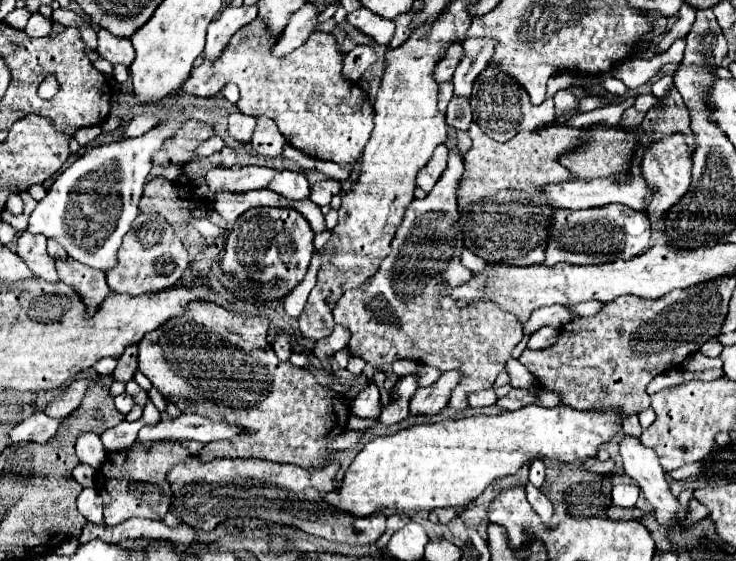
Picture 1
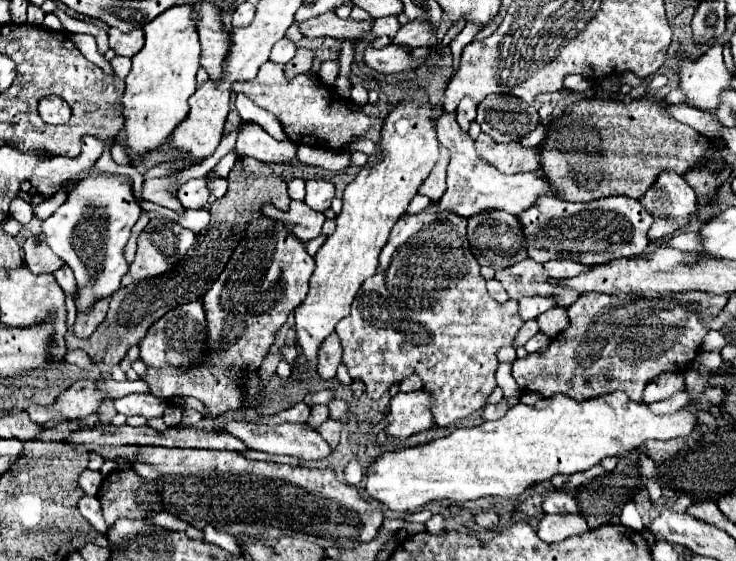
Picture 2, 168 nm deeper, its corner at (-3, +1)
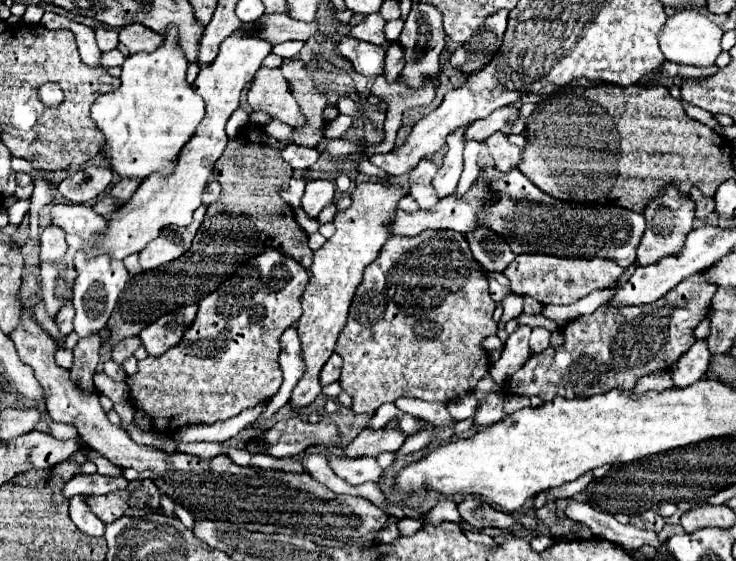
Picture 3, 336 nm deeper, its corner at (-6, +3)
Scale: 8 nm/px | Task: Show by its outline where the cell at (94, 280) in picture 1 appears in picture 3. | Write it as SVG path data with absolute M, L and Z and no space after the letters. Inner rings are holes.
M93 332L89 338L81 338L73 348L75 362L71 366L71 380L87 390L95 390L93 386L93 372L99 364L99 332Z

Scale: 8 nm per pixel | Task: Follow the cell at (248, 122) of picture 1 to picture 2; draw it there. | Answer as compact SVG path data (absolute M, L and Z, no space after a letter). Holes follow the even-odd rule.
M246 122L236 140L236 152L240 156L252 156L256 160L270 164L296 162L296 150L298 150L296 142L292 140L278 142L268 132L264 132L258 124L246 124Z

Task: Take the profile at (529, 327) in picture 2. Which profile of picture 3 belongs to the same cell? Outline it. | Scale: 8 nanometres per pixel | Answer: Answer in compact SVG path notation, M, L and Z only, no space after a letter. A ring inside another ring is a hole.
M519 326L513 334L509 334L505 342L505 350L501 352L501 358L491 364L491 378L497 386L503 386L529 358L529 326Z

